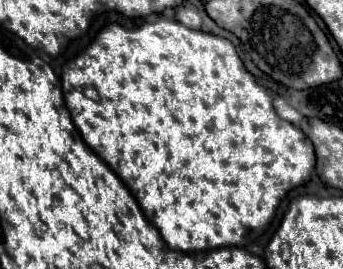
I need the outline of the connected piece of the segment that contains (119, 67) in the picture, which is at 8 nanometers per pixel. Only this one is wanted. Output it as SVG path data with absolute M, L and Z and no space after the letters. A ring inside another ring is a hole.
M158 17L152 23L144 21L136 27L124 27L120 23L108 23L106 27L102 27L102 31L94 37L94 41L84 51L80 51L74 59L64 63L62 91L64 91L66 107L72 115L72 121L76 129L82 133L82 139L86 141L86 145L102 161L106 161L110 169L126 183L126 187L132 191L132 195L140 203L146 219L160 231L166 245L176 251L192 253L192 251L206 251L206 249L232 247L232 245L244 247L246 243L254 241L268 227L282 197L290 189L306 183L316 165L312 141L296 125L276 115L272 107L272 97L260 85L256 85L254 77L244 69L234 45L228 39L184 27L182 23L168 17ZM90 91L94 91L96 97L92 97Z

